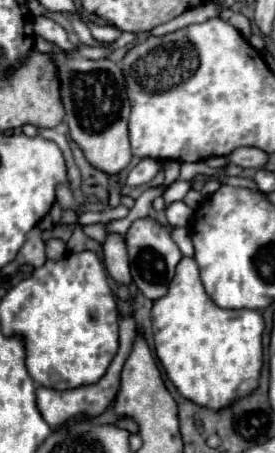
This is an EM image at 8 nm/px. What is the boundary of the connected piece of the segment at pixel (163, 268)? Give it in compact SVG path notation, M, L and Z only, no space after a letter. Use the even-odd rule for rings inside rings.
M149 217L137 219L129 227L129 231L125 235L125 243L127 243L127 251L129 251L133 281L137 283L139 291L145 297L153 299L153 301L157 301L163 295L167 295L169 283L175 277L175 269L179 265L179 259L183 257L181 251L179 251L179 247L173 243L171 235L167 233L167 229L163 225L159 225L157 221L149 219Z

